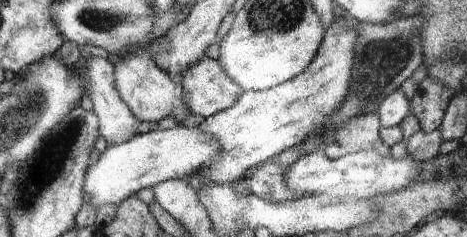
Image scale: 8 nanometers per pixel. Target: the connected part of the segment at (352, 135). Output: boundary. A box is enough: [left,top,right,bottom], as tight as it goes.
[335,111,390,155]

